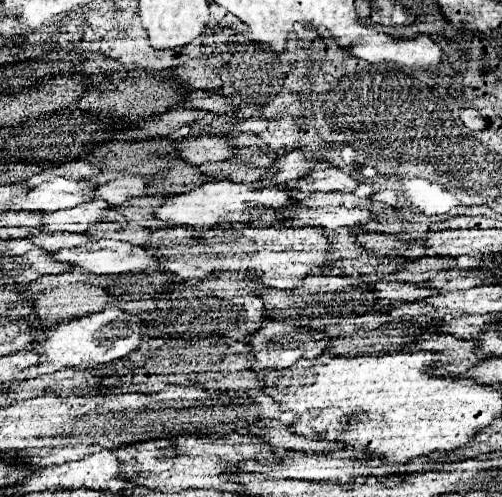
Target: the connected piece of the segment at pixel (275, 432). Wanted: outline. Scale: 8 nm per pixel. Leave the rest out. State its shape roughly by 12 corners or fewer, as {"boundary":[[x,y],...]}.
{"boundary":[[258,416],[239,435],[257,435],[279,449],[325,453],[341,449],[327,441],[295,437],[291,422]]}

